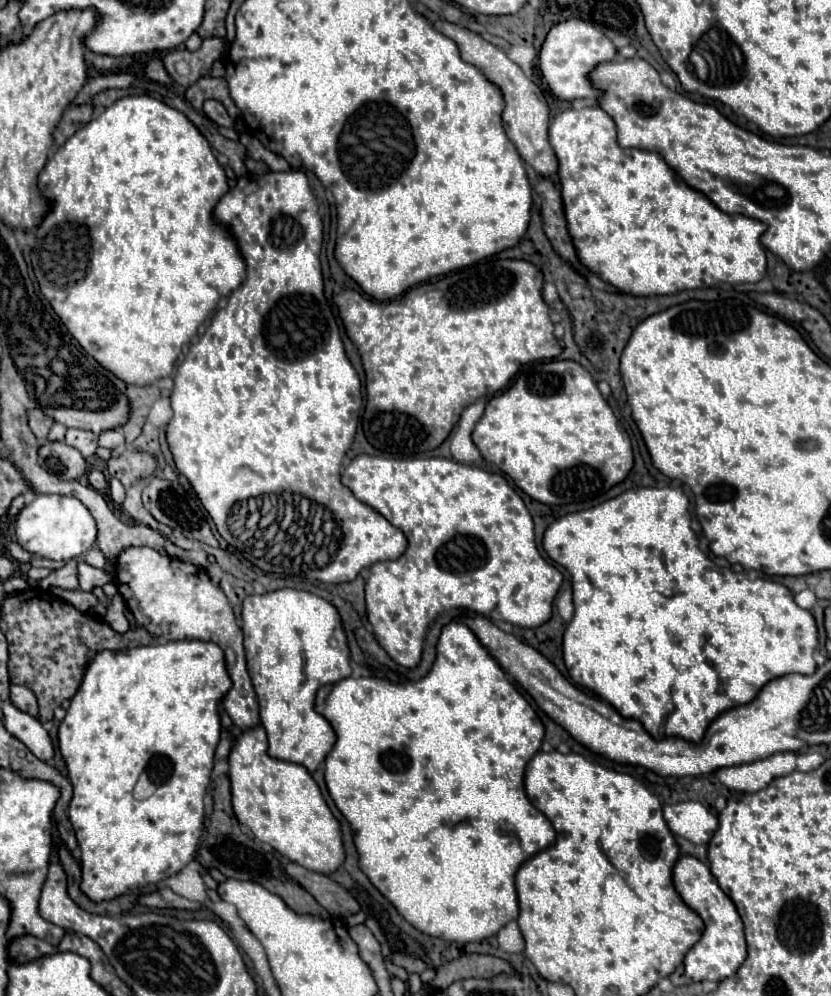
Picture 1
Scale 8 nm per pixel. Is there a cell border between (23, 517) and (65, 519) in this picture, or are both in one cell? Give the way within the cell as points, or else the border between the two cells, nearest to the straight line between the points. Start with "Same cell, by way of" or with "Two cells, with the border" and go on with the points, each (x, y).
Same cell, by way of (41, 521)

